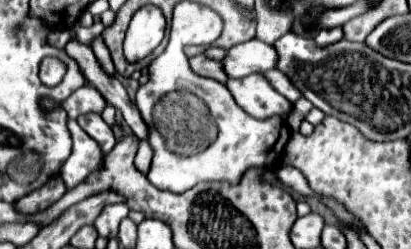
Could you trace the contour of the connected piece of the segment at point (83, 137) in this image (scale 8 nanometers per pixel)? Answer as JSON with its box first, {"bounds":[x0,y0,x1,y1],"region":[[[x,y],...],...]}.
{"bounds":[60,120,102,188],"region":[[[68,120],[68,130],[72,134],[72,156],[66,160],[66,164],[60,170],[60,176],[66,184],[66,188],[74,188],[78,182],[82,182],[92,170],[98,170],[102,166],[102,150],[100,146],[78,126],[76,120]]]}

